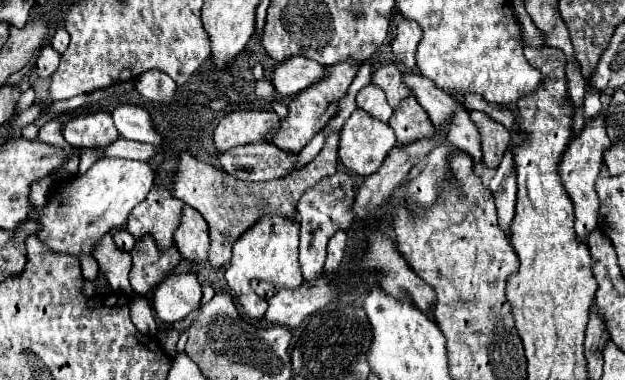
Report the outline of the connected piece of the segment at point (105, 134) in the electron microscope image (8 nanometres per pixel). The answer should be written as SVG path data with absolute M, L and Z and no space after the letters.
M98 112L94 116L70 118L62 130L66 142L76 148L84 146L108 146L118 138L118 130L108 112Z

